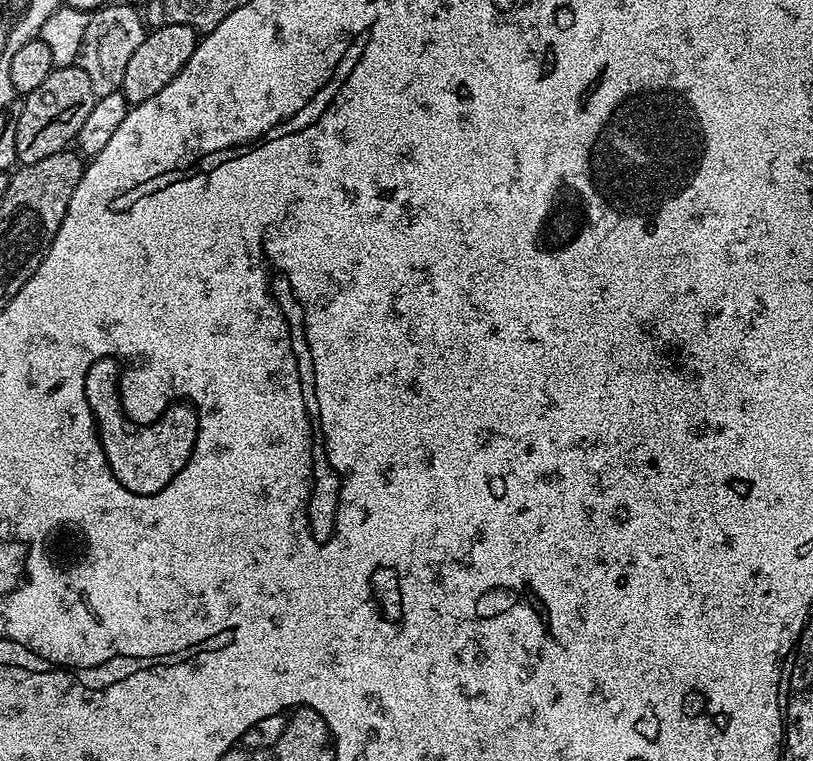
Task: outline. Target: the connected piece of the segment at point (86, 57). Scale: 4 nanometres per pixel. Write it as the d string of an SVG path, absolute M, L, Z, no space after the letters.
M108 2L105 3L103 8L95 9L89 15L86 34L82 34L78 63L80 68L86 70L86 74L90 77L90 87L94 90L97 98L120 91L122 78L126 78L126 66L130 62L134 50L138 50L138 46L142 46L145 35L146 24L142 19L141 13L139 16L128 4L112 4L112 2Z

